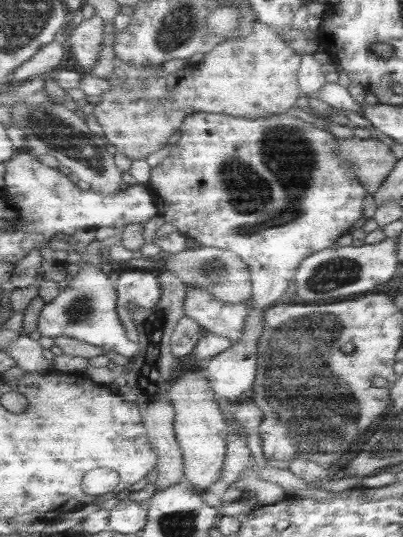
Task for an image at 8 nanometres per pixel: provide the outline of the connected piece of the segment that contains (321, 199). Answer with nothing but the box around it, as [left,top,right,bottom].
[148,112,368,407]

